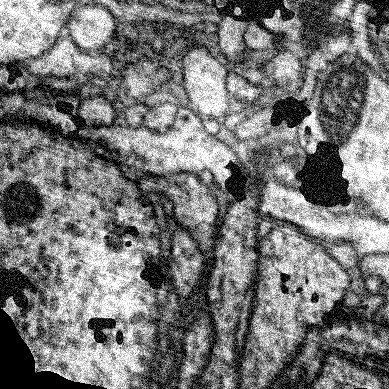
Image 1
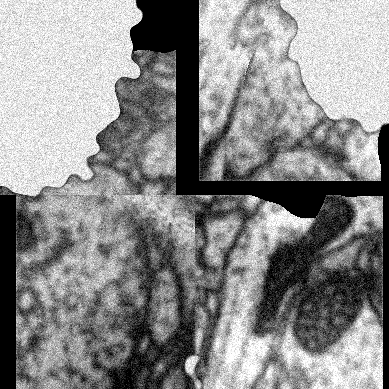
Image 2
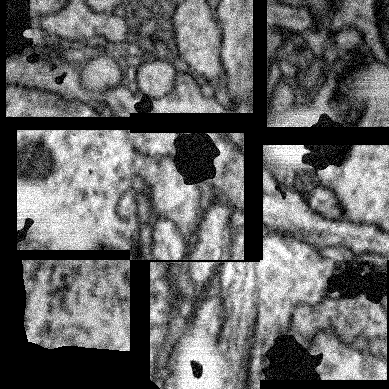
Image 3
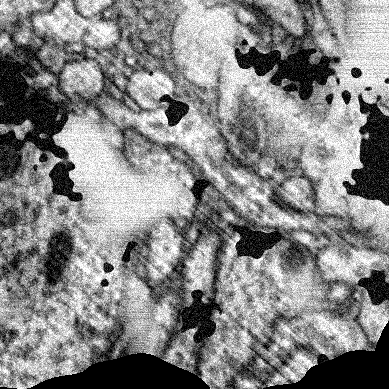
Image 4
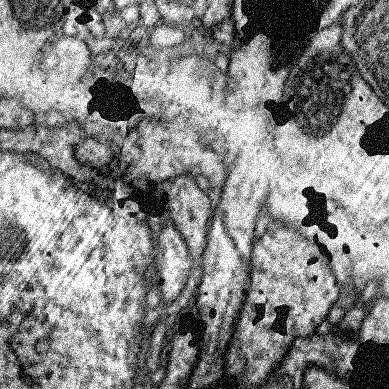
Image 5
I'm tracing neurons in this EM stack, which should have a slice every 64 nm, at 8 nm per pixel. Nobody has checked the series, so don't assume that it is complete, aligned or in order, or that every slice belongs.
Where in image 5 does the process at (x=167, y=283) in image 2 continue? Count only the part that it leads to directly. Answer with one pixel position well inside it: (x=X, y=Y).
(x=173, y=267)

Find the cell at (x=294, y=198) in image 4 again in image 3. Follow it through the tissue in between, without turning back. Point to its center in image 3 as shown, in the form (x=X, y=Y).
(x=323, y=201)

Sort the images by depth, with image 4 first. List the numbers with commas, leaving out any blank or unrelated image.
4, 3, 1, 5, 2

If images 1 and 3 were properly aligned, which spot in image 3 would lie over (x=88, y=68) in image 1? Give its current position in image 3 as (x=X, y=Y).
(x=98, y=28)

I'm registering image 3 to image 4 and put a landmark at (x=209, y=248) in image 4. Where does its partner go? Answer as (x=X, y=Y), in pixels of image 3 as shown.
(x=214, y=254)

